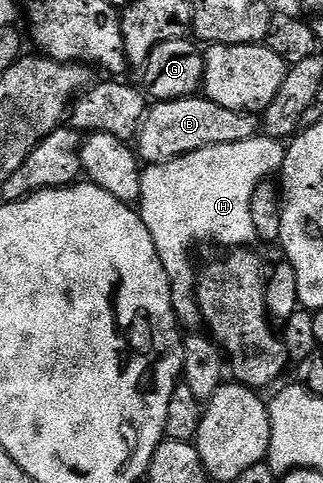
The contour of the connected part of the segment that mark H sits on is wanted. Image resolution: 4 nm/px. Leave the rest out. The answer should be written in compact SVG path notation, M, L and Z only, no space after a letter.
M258 133L247 141L195 149L195 153L180 155L166 163L150 163L142 170L139 214L143 225L147 225L147 233L151 233L151 241L155 241L159 261L163 261L163 269L171 285L171 301L177 322L182 328L197 329L203 323L197 300L198 272L195 267L193 271L193 250L200 243L218 243L225 247L221 249L245 249L252 244L249 242L257 239L255 221L251 221L251 193L255 193L258 185L272 176L269 175L272 171L273 174L280 172L285 160L285 149L286 144L282 140Z

